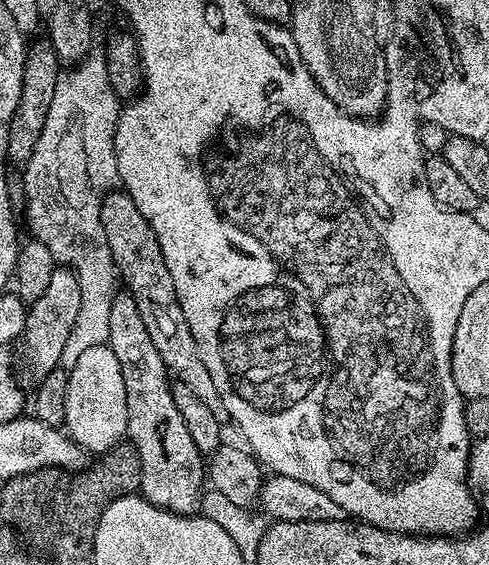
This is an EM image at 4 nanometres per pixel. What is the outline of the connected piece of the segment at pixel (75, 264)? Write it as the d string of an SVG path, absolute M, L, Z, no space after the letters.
M88 55L84 57L74 67L68 68L71 69L68 73L66 70L60 76L57 83L57 91L53 91L53 103L49 106L49 115L45 115L45 127L41 131L41 139L37 139L37 147L33 147L33 155L25 162L24 169L27 170L23 173L23 193L27 196L27 225L31 228L30 236L47 248L56 266L66 267L70 272L74 273L77 283L81 287L81 311L77 311L77 323L73 327L73 331L69 331L69 339L65 339L65 351L59 360L59 365L68 371L73 367L73 363L77 363L77 358L84 351L89 351L89 347L107 344L107 336L109 335L109 307L113 307L113 299L117 292L117 286L115 286L115 281L117 285L117 270L113 255L109 251L109 239L105 239L105 227L101 223L101 207L103 206L103 198L107 196L109 191L114 190L120 184L117 155L115 154L115 128L119 122L121 99L116 95L111 86L106 56L95 56Z

